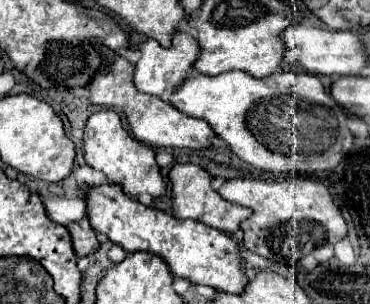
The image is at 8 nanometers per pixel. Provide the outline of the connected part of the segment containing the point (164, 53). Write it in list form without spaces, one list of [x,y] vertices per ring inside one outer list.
[[[178,32],[174,36],[174,42],[170,48],[162,48],[156,40],[146,40],[140,44],[140,60],[136,62],[136,72],[134,72],[134,84],[140,92],[152,94],[156,98],[168,100],[168,96],[172,92],[176,92],[176,88],[180,88],[180,84],[192,74],[192,66],[200,56],[200,46],[196,44],[196,40],[188,34],[188,32]]]

